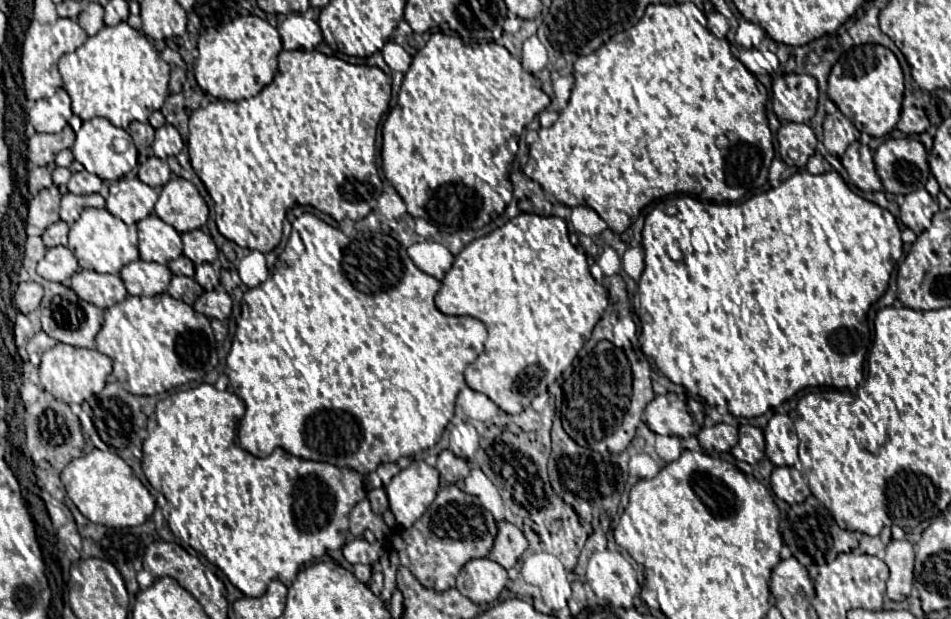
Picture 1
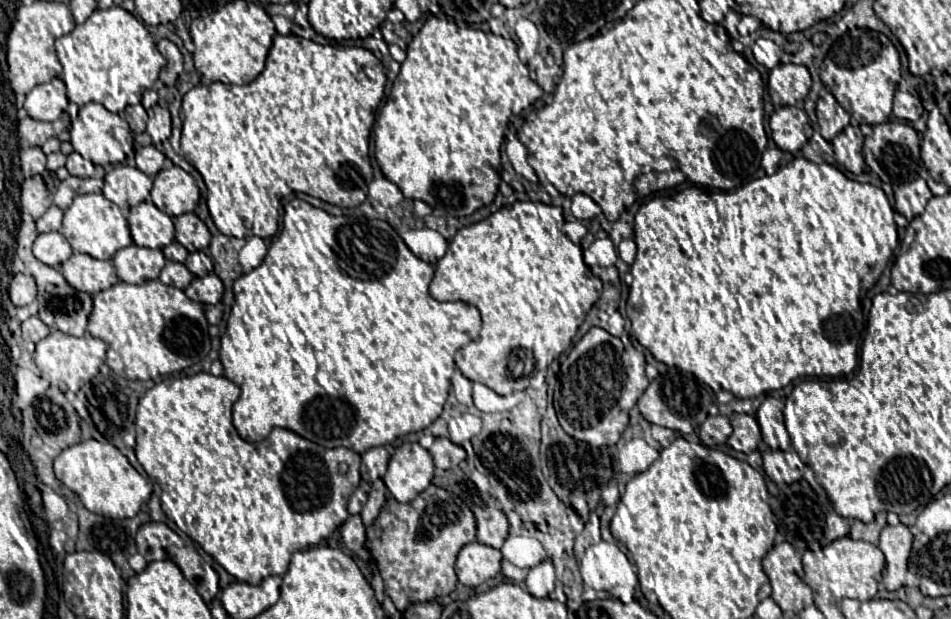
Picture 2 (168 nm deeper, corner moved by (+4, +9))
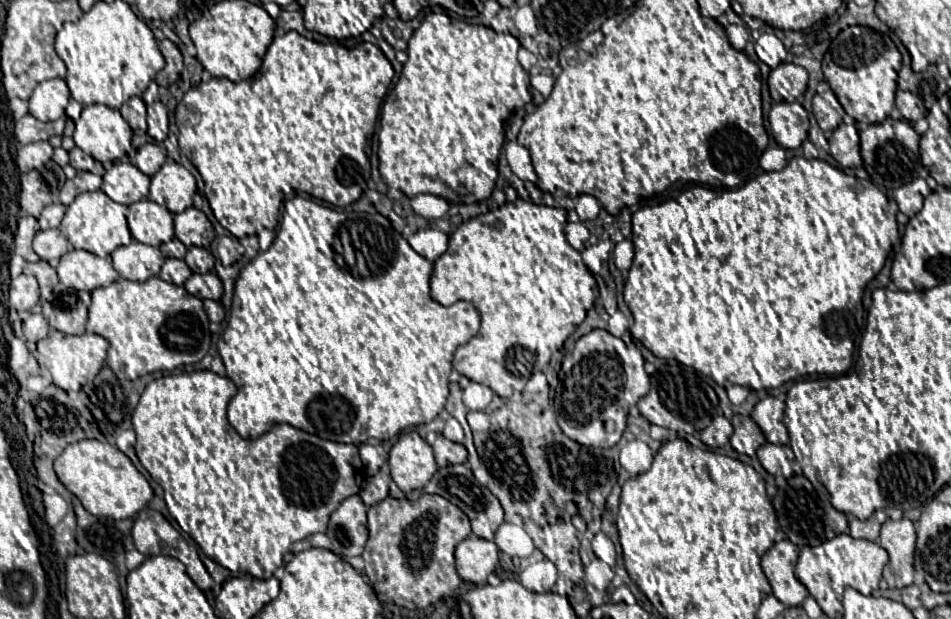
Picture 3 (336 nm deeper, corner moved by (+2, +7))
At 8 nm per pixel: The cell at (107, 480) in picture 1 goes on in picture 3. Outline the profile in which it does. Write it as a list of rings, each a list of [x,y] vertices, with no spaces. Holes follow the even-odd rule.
[[[80,440],[70,444],[56,460],[54,472],[58,480],[78,496],[82,506],[94,514],[114,520],[132,518],[138,514],[152,498],[152,488],[148,480],[136,470],[130,458],[120,452],[116,446],[98,442],[98,440]]]

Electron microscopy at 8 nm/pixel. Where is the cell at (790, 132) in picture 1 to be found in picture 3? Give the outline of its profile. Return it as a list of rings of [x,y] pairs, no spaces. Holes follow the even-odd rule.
[[[776,104],[770,110],[770,130],[776,142],[782,148],[800,148],[802,142],[808,138],[808,112],[802,108],[802,104]]]

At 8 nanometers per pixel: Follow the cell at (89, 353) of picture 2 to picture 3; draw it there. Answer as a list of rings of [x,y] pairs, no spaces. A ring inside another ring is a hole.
[[[52,332],[50,338],[38,342],[38,364],[42,374],[50,374],[52,382],[62,390],[78,392],[84,384],[92,382],[94,376],[100,372],[106,360],[108,342],[98,334],[82,334],[82,336],[68,336],[62,332]]]

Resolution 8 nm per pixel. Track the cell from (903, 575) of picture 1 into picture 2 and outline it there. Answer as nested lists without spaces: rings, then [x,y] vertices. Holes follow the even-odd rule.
[[[884,526],[880,532],[880,550],[886,556],[882,582],[888,590],[898,590],[900,586],[904,586],[904,578],[908,572],[908,556],[912,550],[912,534],[908,526]]]

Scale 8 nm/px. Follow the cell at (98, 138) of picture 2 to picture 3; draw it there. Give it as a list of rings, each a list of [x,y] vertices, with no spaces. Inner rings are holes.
[[[90,104],[82,108],[72,138],[82,152],[104,164],[126,156],[132,130],[118,110],[104,104]]]

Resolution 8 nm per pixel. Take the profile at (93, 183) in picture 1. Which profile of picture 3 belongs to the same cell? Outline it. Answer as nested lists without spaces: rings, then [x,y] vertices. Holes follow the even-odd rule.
[[[72,148],[70,150],[70,166],[76,170],[92,170],[94,160],[90,156],[86,156],[80,148]]]

